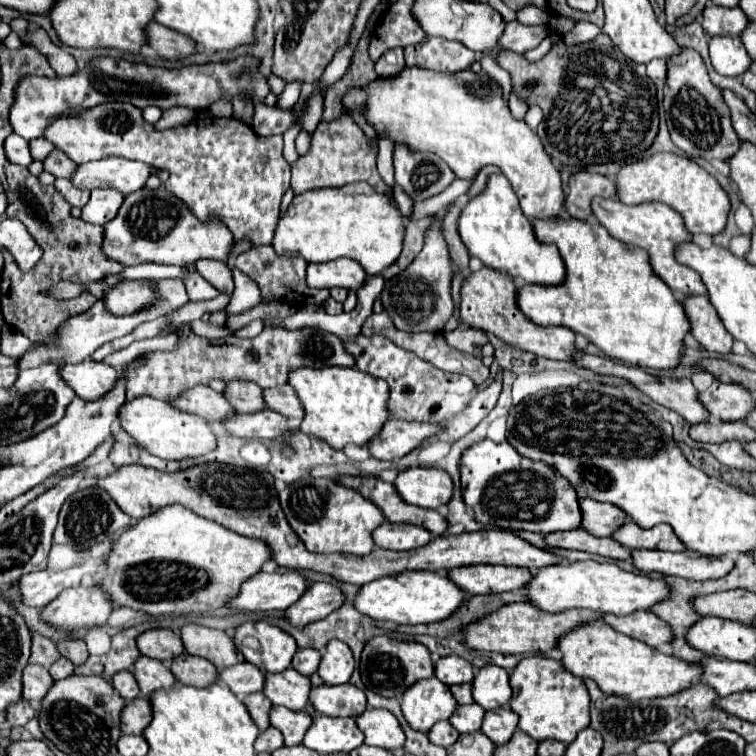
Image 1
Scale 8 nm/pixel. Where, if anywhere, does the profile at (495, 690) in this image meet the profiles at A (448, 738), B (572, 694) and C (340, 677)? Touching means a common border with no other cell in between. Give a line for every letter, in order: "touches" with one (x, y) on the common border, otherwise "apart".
A: apart
B: touches (511, 688)
C: apart

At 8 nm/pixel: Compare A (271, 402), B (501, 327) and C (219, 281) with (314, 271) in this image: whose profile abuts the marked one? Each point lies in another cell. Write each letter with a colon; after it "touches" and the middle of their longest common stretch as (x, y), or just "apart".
A: apart
B: apart
C: apart

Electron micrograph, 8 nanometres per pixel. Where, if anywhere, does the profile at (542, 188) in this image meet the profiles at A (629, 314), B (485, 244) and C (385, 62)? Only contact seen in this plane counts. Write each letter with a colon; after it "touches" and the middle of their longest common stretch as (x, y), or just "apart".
A: touches (546, 218)
B: touches (516, 196)
C: touches (391, 75)

